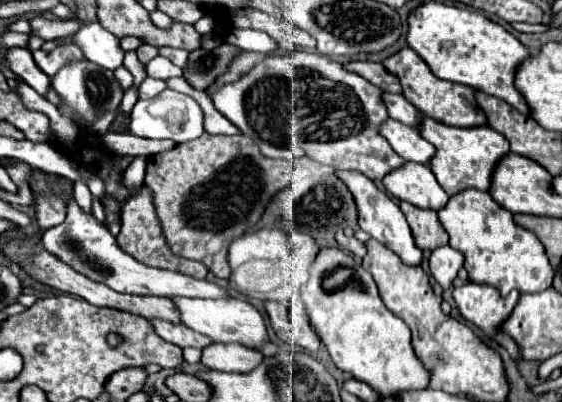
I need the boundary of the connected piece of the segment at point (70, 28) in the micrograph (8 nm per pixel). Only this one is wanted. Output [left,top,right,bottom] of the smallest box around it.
[30,16,78,40]

